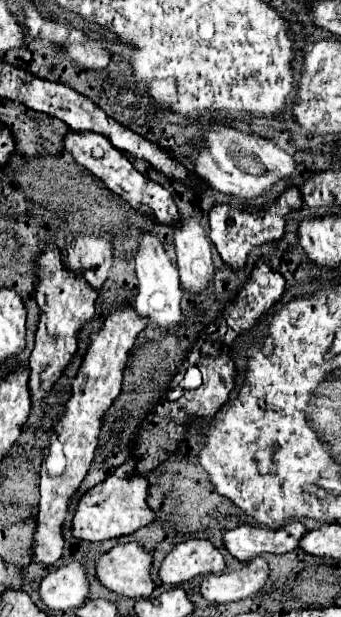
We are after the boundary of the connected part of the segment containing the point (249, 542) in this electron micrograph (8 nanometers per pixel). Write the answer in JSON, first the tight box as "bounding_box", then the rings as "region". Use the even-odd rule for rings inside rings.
{"bounding_box":[223,522,307,562],"region":[[[291,522],[283,528],[261,528],[261,526],[237,526],[223,536],[225,548],[241,562],[271,552],[285,554],[299,546],[299,540],[305,536],[307,528],[301,522]]]}

